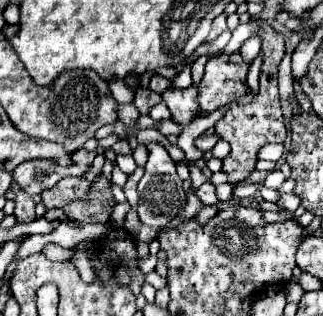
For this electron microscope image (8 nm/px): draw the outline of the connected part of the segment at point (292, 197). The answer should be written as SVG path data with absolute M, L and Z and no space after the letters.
M289 192L289 194L281 194L277 204L283 206L285 210L289 210L289 212L295 212L301 206L301 198L295 192Z

